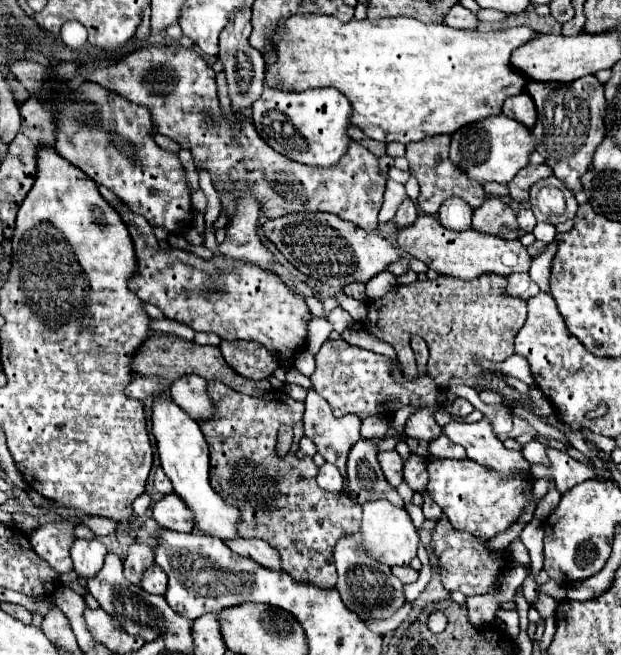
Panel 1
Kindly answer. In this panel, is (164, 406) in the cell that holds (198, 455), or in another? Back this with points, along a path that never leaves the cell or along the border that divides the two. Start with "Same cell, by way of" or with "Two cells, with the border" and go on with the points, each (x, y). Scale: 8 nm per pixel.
Same cell, by way of (173, 449)

